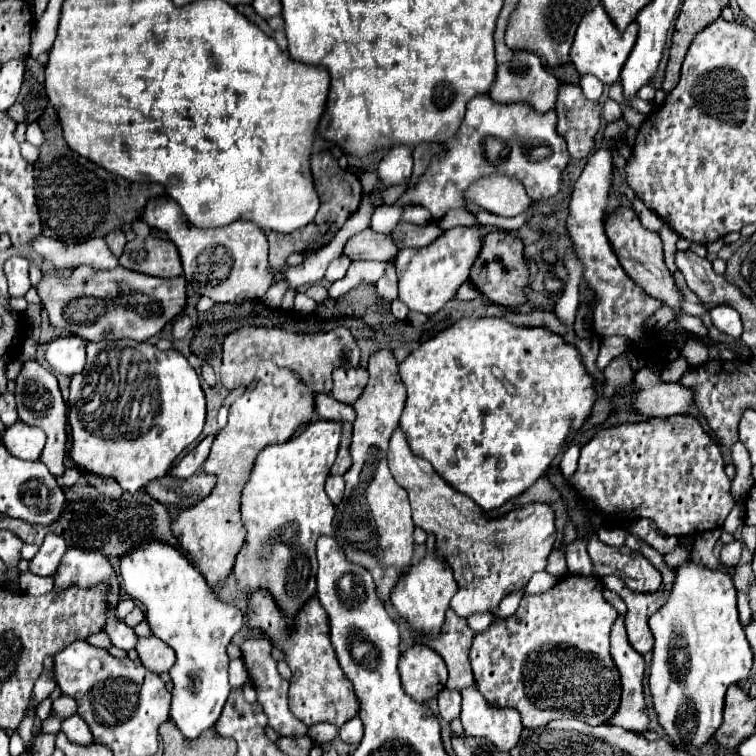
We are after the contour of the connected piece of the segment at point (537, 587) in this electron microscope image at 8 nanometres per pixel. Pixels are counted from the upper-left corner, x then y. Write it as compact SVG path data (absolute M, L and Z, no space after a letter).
M536 572L534 576L532 576L532 582L526 586L526 594L528 592L532 592L532 594L538 594L538 592L546 592L548 588L552 588L554 584L558 582L558 578L554 578L554 576L550 576L548 572Z

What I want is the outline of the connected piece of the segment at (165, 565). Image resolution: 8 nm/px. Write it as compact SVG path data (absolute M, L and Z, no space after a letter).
M148 544L130 552L122 558L120 576L126 592L146 606L152 634L176 652L176 662L170 668L170 718L186 738L198 738L200 732L216 724L230 694L226 646L244 626L244 616L236 606L222 602L204 576L168 544Z

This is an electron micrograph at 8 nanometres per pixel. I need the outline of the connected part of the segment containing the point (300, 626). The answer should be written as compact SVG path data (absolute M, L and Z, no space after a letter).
M254 590L246 598L246 618L248 628L260 632L276 648L280 648L286 656L288 666L292 668L288 704L294 716L304 720L306 726L318 722L342 726L346 720L358 714L358 698L336 660L336 652L330 644L328 614L316 596L312 596L312 600L308 600L294 618L288 618L268 590Z

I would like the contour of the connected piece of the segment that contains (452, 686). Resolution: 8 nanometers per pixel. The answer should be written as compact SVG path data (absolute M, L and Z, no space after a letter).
M448 608L442 634L436 640L424 640L424 644L436 650L448 666L448 682L446 682L448 690L462 690L474 684L474 676L468 660L472 638L474 632L468 628L466 618L456 616L456 612Z

